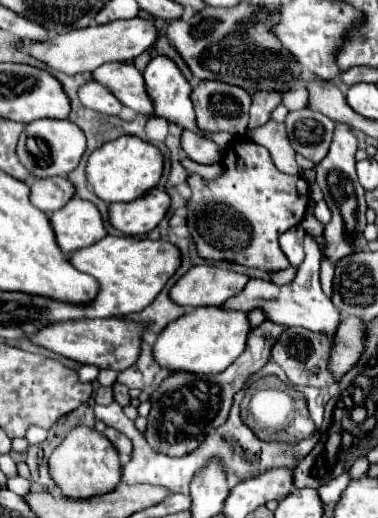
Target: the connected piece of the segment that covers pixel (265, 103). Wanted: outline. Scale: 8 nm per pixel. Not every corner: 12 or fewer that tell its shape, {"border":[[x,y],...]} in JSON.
{"border":[[276,92],[252,96],[248,128],[264,126],[282,102]]}

